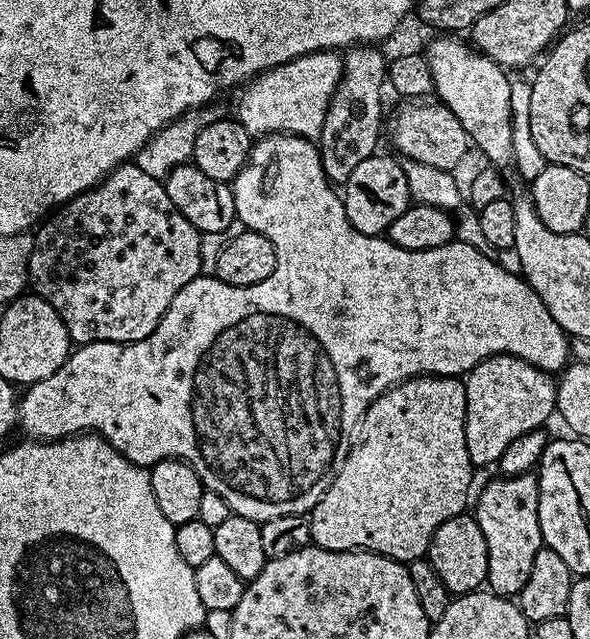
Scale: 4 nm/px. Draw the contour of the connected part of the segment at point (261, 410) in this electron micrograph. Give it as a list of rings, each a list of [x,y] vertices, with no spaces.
[[[270,134],[259,140],[262,141],[253,145],[248,166],[234,177],[232,191],[237,223],[242,223],[249,231],[264,234],[264,238],[268,238],[268,242],[276,246],[276,270],[272,270],[270,277],[247,288],[224,284],[217,278],[193,280],[191,284],[184,286],[184,290],[180,290],[180,294],[176,294],[176,298],[172,298],[172,306],[168,306],[164,318],[146,340],[137,340],[135,344],[127,345],[92,342],[75,347],[64,366],[60,366],[60,370],[56,370],[52,378],[44,378],[25,389],[26,397],[18,408],[18,416],[22,419],[25,435],[43,442],[60,440],[63,436],[73,436],[89,430],[109,440],[111,446],[134,464],[152,466],[161,460],[185,460],[196,470],[205,491],[220,494],[230,503],[233,515],[261,522],[280,516],[306,516],[314,509],[316,502],[326,493],[328,473],[339,455],[338,443],[342,440],[342,427],[353,429],[371,402],[386,389],[409,380],[411,376],[429,374],[462,378],[482,360],[503,354],[519,356],[529,364],[543,368],[545,372],[558,374],[571,359],[571,341],[566,331],[552,318],[552,314],[548,314],[536,290],[532,290],[532,286],[521,275],[505,272],[496,261],[489,260],[486,252],[461,242],[413,252],[396,246],[385,235],[360,234],[360,230],[356,230],[352,222],[348,222],[343,197],[326,176],[319,145],[313,139],[297,134]]]

